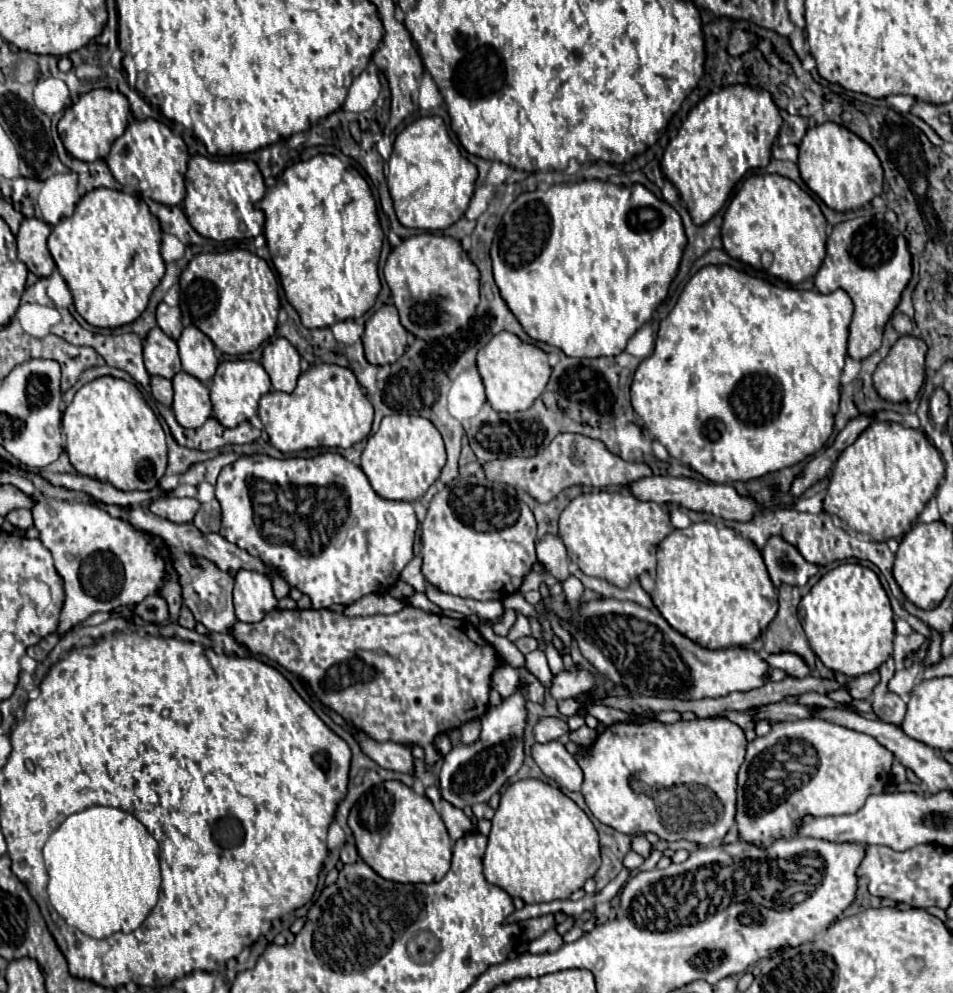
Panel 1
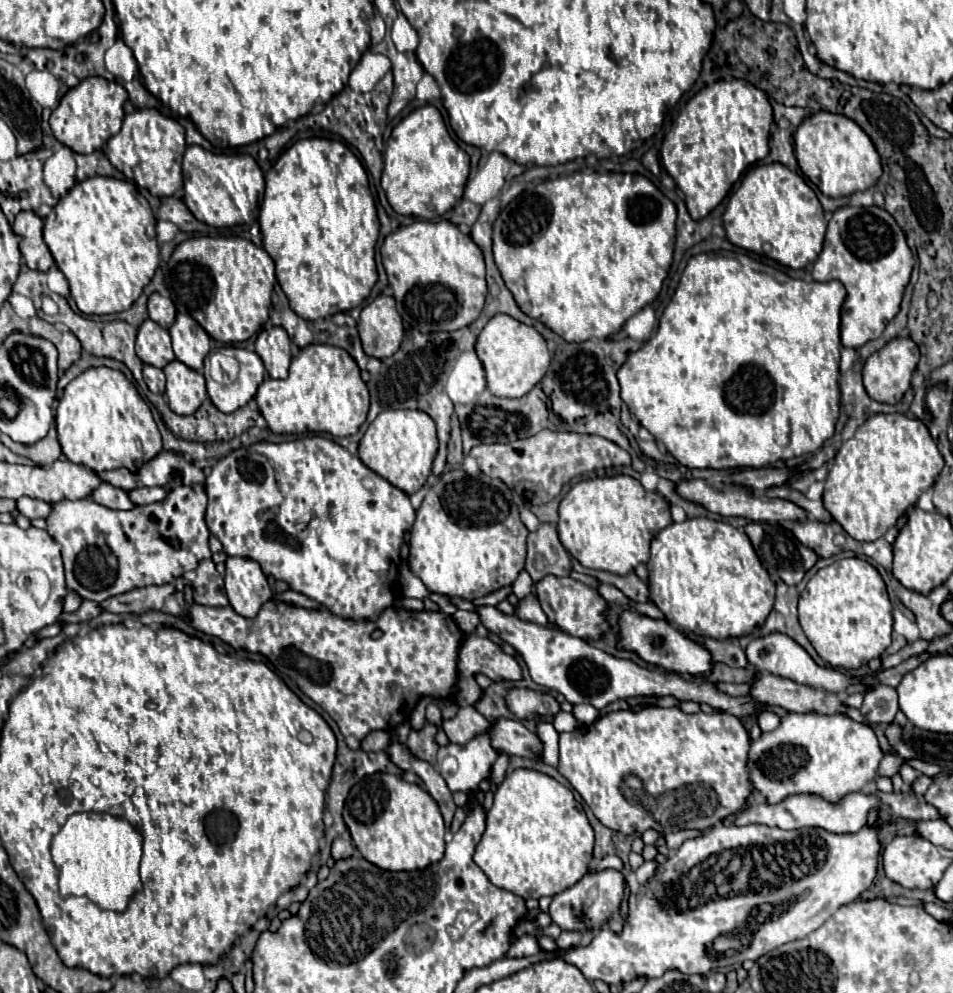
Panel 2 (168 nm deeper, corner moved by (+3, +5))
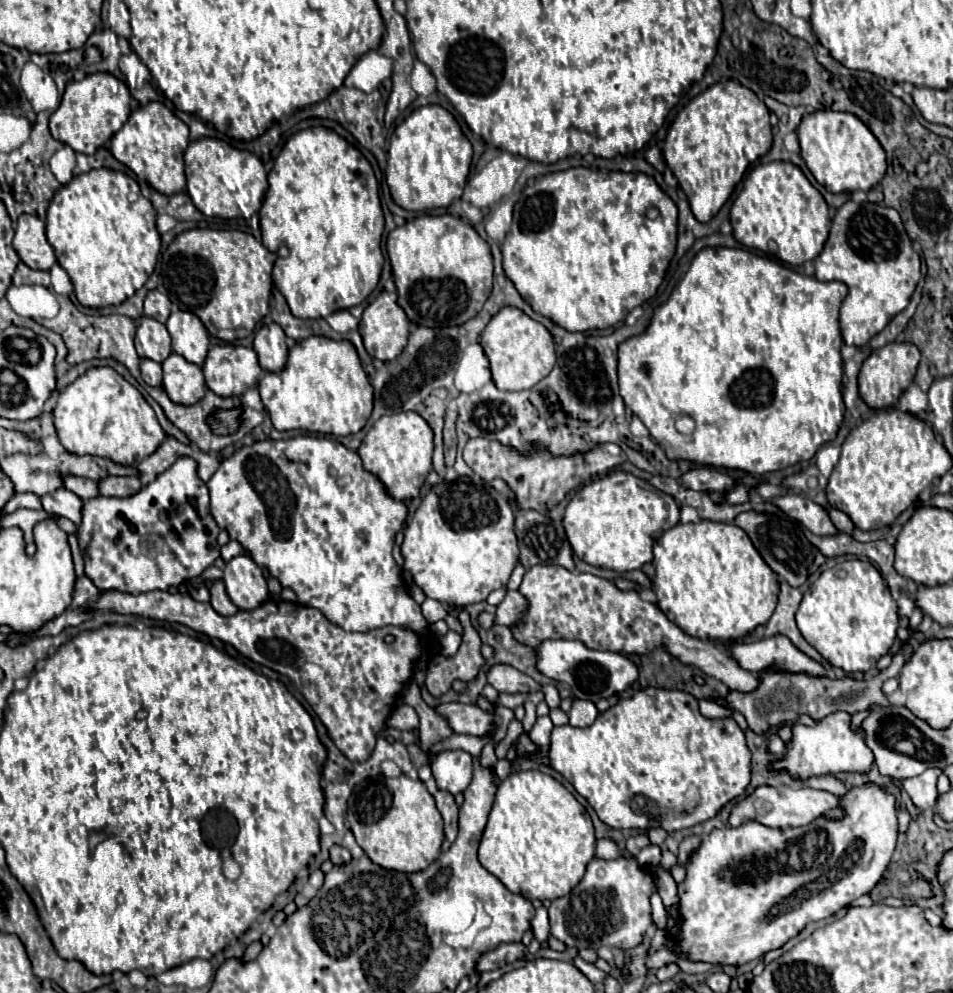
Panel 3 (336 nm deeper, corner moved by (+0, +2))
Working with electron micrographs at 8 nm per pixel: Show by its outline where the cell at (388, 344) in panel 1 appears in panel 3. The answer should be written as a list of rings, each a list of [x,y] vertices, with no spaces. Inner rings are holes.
[[[381,292],[371,302],[359,322],[359,332],[369,356],[377,360],[393,360],[407,346],[409,320],[397,304],[397,294]]]

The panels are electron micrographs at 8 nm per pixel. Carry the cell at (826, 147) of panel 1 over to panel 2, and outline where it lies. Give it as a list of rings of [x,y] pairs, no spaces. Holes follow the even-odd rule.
[[[818,111],[806,117],[794,133],[794,153],[802,173],[828,197],[850,197],[856,191],[866,191],[882,175],[882,163],[874,143],[844,115]]]

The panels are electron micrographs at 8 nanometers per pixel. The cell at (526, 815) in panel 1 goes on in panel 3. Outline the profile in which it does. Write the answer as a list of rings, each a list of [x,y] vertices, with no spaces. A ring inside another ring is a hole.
[[[519,770],[499,784],[479,844],[479,862],[513,894],[529,900],[567,896],[581,882],[585,866],[593,858],[593,822],[561,782],[539,770]]]

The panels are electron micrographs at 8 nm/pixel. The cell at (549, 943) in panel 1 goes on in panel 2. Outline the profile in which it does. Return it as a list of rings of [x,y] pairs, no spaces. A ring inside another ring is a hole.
[[[522,935],[516,943],[512,943],[512,947],[508,949],[506,957],[530,957],[530,955],[536,955],[538,951],[540,951],[540,947],[538,947],[536,937]]]

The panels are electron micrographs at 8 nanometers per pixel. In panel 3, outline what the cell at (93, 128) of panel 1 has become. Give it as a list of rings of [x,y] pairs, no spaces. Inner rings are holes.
[[[105,72],[89,74],[81,82],[67,84],[61,104],[49,120],[49,130],[55,140],[71,146],[75,152],[91,156],[97,148],[105,146],[113,134],[121,130],[121,126],[129,118],[129,102],[131,94],[125,82]]]

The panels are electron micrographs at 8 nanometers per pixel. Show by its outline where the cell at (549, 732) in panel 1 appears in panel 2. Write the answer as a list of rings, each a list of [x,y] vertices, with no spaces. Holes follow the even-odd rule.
[[[510,689],[504,699],[516,719],[530,719],[534,715],[540,719],[552,719],[560,711],[558,701],[542,691]]]

